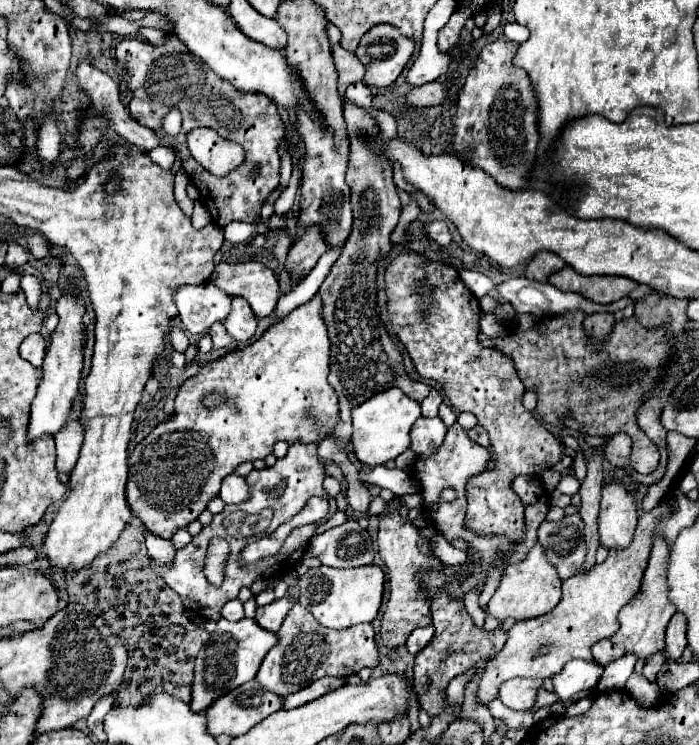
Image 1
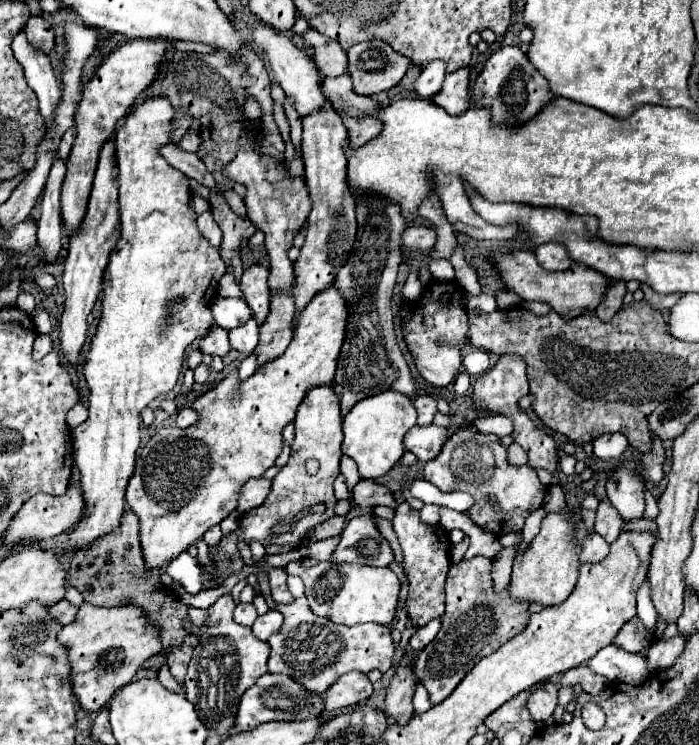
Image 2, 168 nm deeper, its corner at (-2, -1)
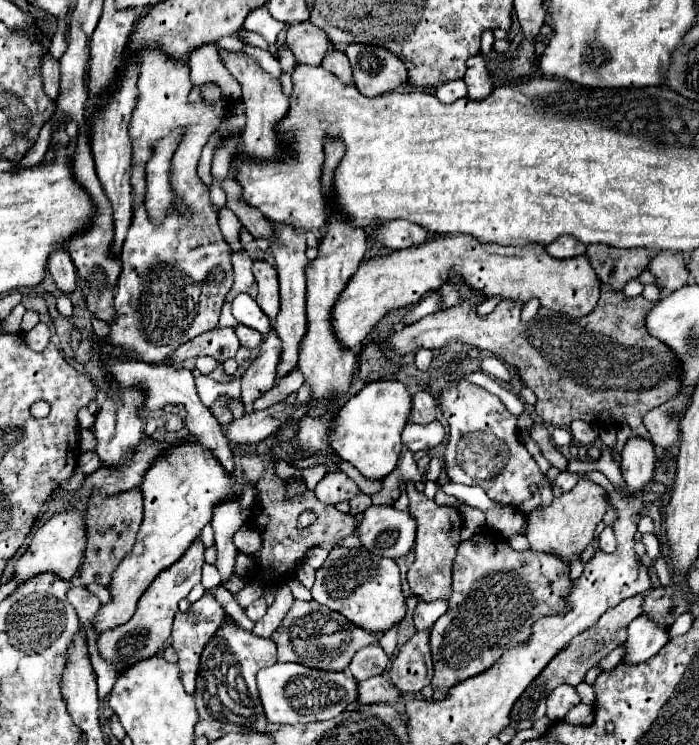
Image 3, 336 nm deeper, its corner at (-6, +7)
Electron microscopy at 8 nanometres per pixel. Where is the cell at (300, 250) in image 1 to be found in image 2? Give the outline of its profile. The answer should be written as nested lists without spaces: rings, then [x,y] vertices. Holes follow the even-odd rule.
[[[276,294],[270,300],[270,314],[266,322],[260,326],[260,342],[254,350],[256,354],[256,368],[268,364],[270,360],[282,356],[292,340],[292,318],[296,314],[294,296],[292,294]]]

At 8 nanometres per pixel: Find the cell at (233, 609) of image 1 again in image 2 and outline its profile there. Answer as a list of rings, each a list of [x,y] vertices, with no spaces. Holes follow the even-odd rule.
[[[238,604],[234,610],[234,622],[242,624],[242,626],[252,626],[254,620],[258,618],[258,612],[254,608],[254,604]]]

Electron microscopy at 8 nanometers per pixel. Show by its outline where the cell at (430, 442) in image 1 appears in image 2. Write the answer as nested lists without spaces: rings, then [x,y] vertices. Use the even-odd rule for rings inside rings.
[[[414,426],[404,436],[404,448],[416,458],[422,458],[422,462],[428,462],[440,454],[446,438],[448,430],[444,426]]]

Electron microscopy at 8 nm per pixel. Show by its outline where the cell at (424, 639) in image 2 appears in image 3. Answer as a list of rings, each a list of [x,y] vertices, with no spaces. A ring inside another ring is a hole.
[[[436,600],[436,602],[418,602],[414,610],[414,628],[420,630],[430,630],[434,622],[448,610],[448,600]]]

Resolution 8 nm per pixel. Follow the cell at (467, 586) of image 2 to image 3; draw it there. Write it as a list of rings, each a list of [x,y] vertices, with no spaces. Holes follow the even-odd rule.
[[[482,528],[468,542],[462,542],[452,570],[452,594],[448,598],[450,608],[430,630],[430,650],[434,656],[434,678],[430,686],[434,688],[434,698],[444,698],[452,686],[490,668],[506,648],[528,640],[530,626],[538,618],[560,612],[562,604],[566,604],[566,592],[570,592],[568,572],[566,564],[552,554],[530,550],[514,552],[492,528]]]

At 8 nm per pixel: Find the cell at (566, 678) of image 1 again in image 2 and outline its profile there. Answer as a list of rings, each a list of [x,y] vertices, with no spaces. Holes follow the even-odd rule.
[[[608,644],[596,656],[588,660],[588,668],[596,674],[606,676],[608,680],[628,682],[628,684],[642,684],[648,672],[648,660],[644,654],[634,654],[618,648],[616,644]]]

